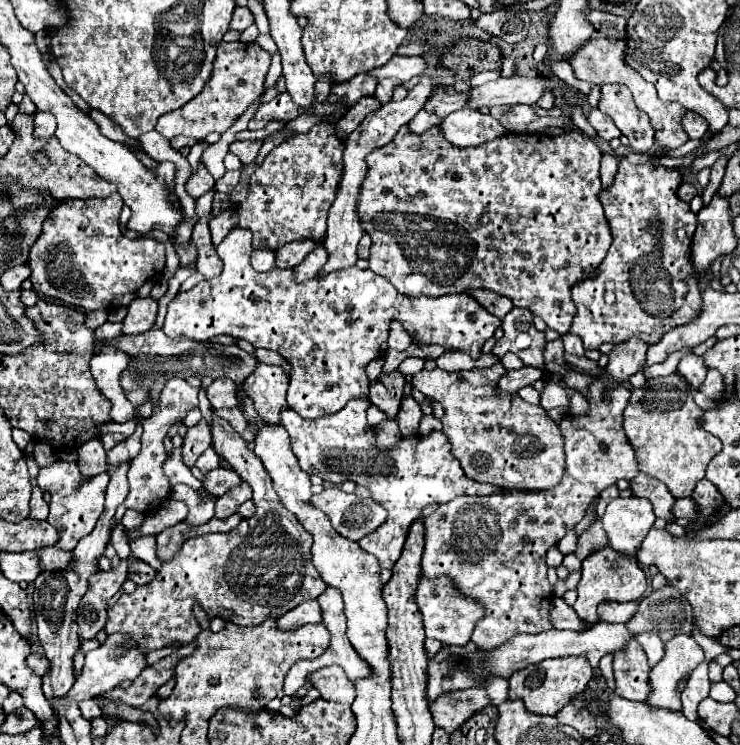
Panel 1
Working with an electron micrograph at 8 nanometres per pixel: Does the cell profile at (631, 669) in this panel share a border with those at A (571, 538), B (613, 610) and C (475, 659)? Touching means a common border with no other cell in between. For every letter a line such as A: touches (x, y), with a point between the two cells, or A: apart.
A: apart
B: apart
C: touches (626, 648)

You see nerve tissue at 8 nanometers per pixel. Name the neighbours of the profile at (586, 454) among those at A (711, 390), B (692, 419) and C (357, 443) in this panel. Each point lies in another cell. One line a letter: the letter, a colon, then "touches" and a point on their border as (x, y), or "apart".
A: apart
B: touches (626, 434)
C: touches (471, 495)

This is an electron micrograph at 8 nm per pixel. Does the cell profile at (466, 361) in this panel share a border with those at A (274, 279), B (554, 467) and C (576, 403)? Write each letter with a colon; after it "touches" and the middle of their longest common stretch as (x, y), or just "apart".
A: touches (467, 353)
B: touches (466, 369)
C: apart

